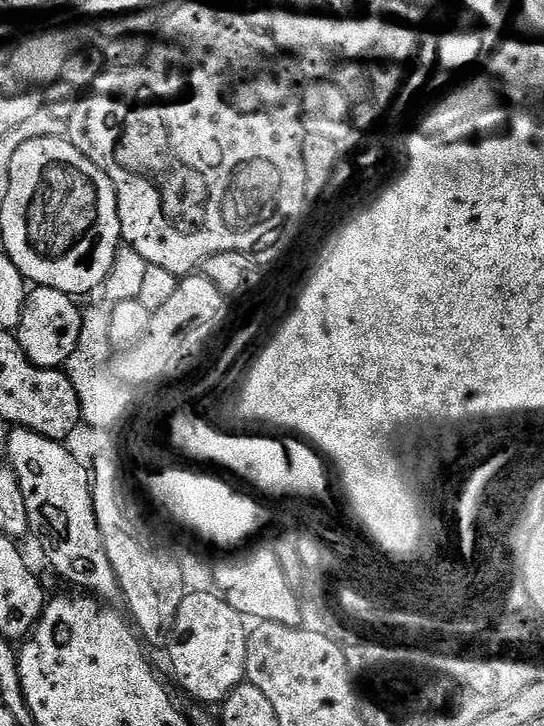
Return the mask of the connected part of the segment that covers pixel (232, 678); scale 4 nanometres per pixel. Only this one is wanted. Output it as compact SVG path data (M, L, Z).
M189 591L184 595L166 645L168 664L181 690L204 706L223 705L224 699L246 680L249 629L244 628L245 617L226 603L223 595L212 592Z

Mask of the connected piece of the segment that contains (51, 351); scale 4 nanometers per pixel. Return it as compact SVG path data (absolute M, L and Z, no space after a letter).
M36 286L25 295L22 318L20 325L14 329L14 335L31 364L40 368L60 368L67 365L70 354L74 354L78 346L84 321L84 312L76 304L79 303L73 297L53 288Z

